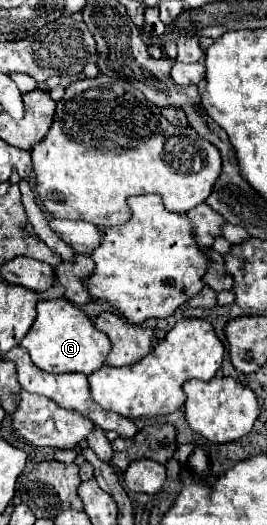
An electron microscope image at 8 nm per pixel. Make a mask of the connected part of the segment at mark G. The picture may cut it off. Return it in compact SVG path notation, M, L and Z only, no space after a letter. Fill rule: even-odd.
M66 299L40 301L36 305L36 321L18 343L28 351L32 363L46 373L84 373L90 375L100 369L110 351L110 339L98 331L84 311Z

